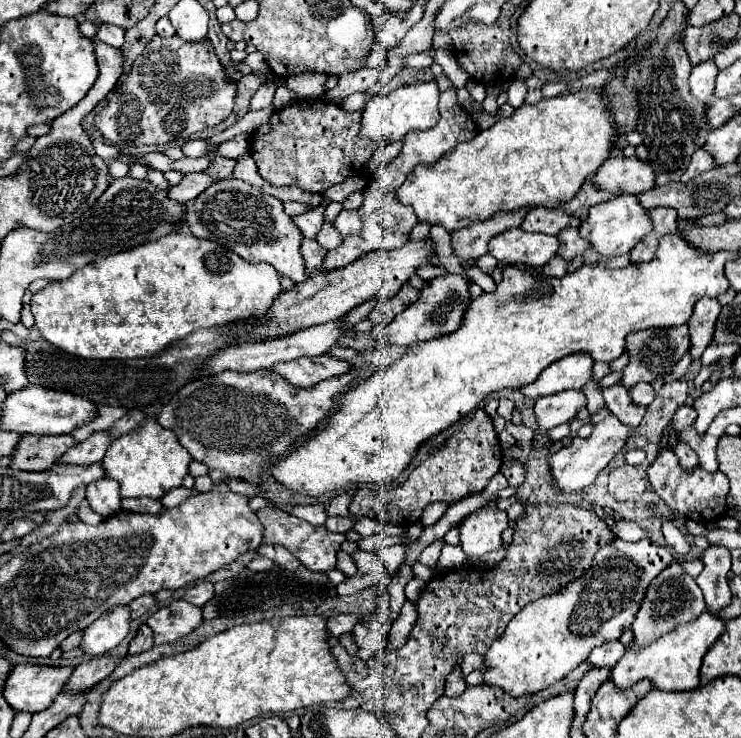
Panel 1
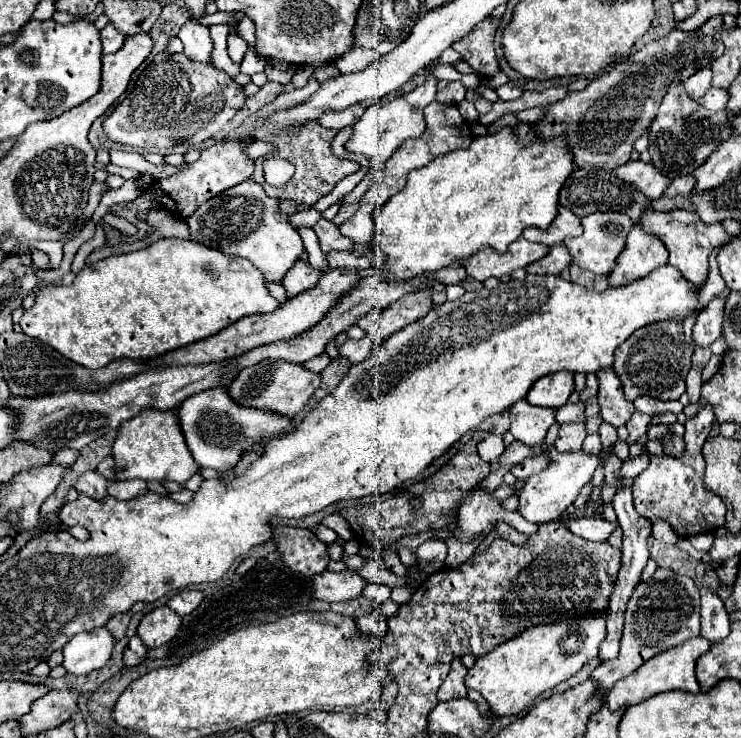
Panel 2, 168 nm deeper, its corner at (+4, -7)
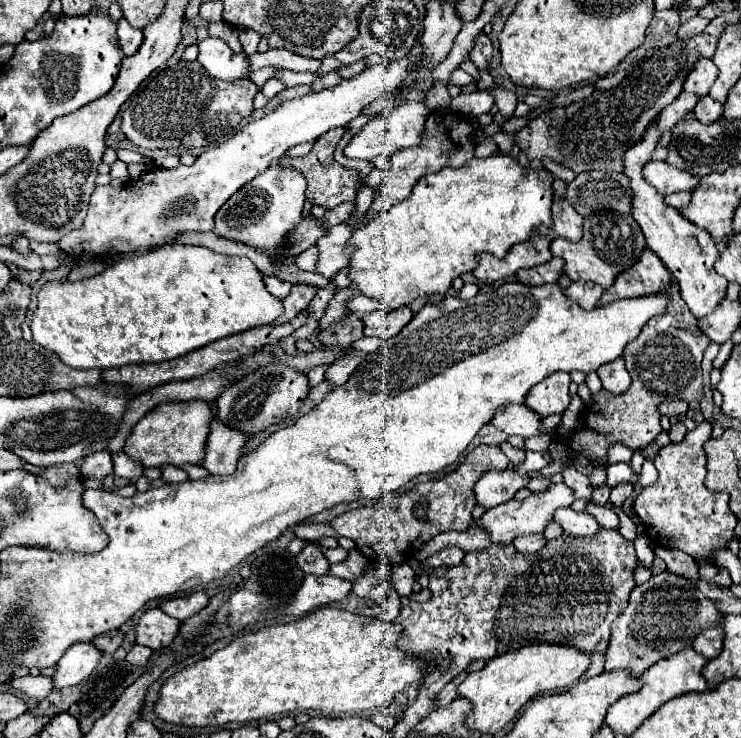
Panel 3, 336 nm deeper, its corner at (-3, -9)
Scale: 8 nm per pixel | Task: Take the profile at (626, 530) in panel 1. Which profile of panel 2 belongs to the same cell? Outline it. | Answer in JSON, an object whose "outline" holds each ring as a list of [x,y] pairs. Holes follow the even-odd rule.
{"outline":[[[571,518],[567,522],[567,528],[591,542],[607,542],[609,536],[619,528],[619,524],[607,522],[607,520],[597,520],[597,518]]]}

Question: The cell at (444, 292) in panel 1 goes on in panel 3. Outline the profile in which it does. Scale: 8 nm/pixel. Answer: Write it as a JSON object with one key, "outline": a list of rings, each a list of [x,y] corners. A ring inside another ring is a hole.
{"outline":[[[350,352],[346,358],[340,358],[338,362],[334,362],[326,372],[324,378],[332,384],[332,386],[342,386],[350,374],[354,372],[354,368],[360,364],[360,352]]]}

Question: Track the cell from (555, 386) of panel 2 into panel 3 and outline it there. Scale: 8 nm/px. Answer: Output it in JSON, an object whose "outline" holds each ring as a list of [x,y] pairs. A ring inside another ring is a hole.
{"outline":[[[554,372],[546,380],[530,388],[524,404],[542,418],[550,414],[562,414],[564,406],[570,404],[568,386],[570,386],[570,374]]]}

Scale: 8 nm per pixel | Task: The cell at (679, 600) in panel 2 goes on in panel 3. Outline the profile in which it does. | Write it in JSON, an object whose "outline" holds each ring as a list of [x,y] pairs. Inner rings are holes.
{"outline":[[[668,572],[652,576],[650,582],[632,590],[622,618],[614,624],[614,634],[610,636],[610,646],[604,654],[604,670],[610,672],[616,668],[632,668],[632,676],[638,678],[658,660],[692,644],[694,636],[698,636],[704,628],[716,626],[718,614],[720,612],[714,602],[706,598],[694,582]]]}

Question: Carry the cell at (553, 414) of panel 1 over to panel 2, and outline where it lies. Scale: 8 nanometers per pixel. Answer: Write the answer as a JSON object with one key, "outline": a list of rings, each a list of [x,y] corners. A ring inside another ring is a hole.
{"outline":[[[519,400],[515,406],[511,406],[511,428],[509,432],[515,436],[515,440],[539,448],[547,436],[547,430],[555,424],[555,408],[543,408],[533,406],[527,400]]]}

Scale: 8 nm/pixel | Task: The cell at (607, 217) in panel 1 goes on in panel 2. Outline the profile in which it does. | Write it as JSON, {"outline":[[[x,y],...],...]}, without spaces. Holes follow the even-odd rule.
{"outline":[[[595,212],[595,214],[585,216],[581,220],[581,224],[583,224],[585,232],[579,238],[563,240],[563,244],[573,254],[573,264],[577,264],[579,268],[591,270],[595,274],[609,274],[615,268],[617,258],[625,248],[625,238],[633,226],[631,218],[621,212]]]}

